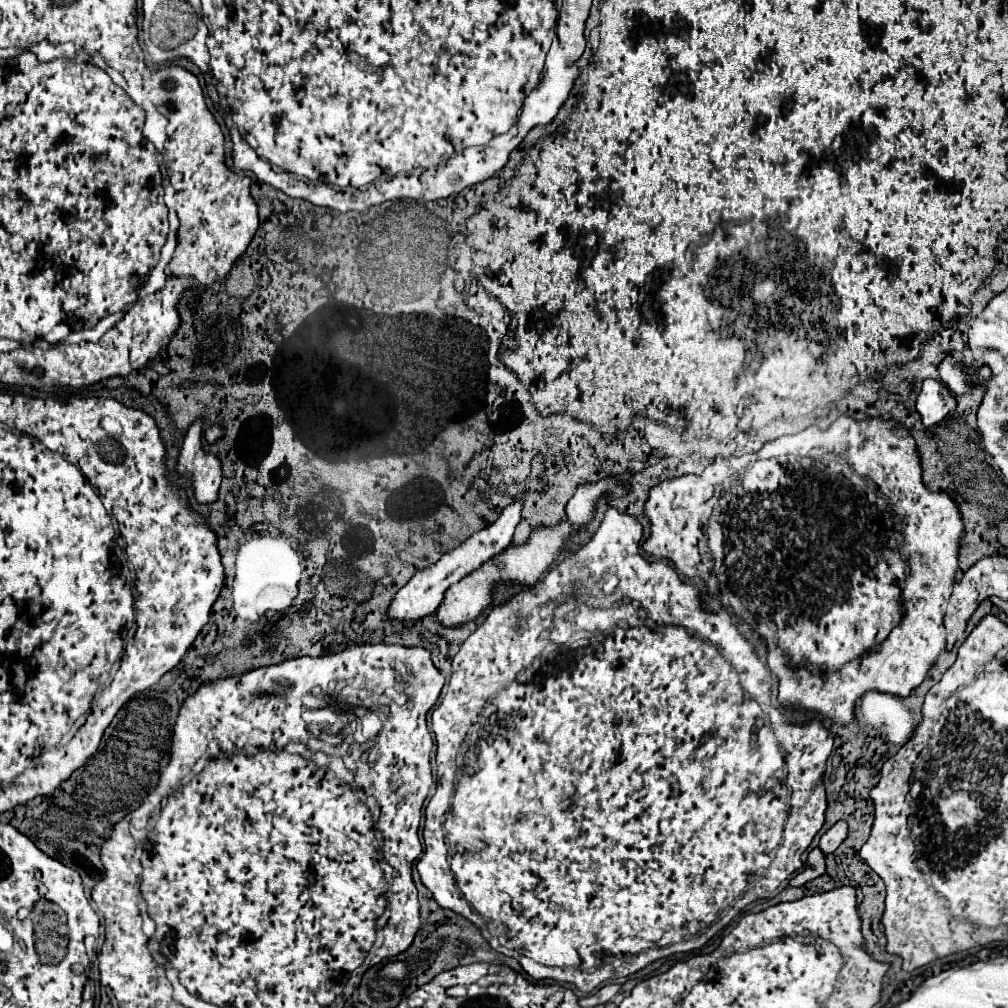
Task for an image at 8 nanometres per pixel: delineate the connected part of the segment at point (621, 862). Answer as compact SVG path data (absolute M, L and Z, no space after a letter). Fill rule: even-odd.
M611 507L611 509L607 509L607 513L605 513L605 517L603 517L603 521L601 521L601 525L599 525L599 527L597 527L597 531L595 531L595 533L593 533L593 537L591 537L591 539L589 539L589 541L587 541L587 543L585 543L585 545L583 545L583 547L579 547L579 549L577 549L577 551L573 551L573 553L571 553L571 555L569 555L569 557L565 557L565 559L563 559L563 561L561 561L561 563L557 563L557 565L555 565L555 567L553 567L553 569L549 569L549 573L547 573L547 577L545 577L545 579L543 579L543 581L539 581L539 583L535 583L535 585L529 585L529 587L527 587L527 589L525 589L525 591L519 591L519 593L517 593L517 595L513 595L513 597L511 597L511 599L507 599L507 601L503 601L503 603L501 603L501 605L495 605L495 607L493 607L493 609L491 609L491 613L489 613L489 617L487 617L487 619L485 619L485 621L483 621L483 623L481 623L481 625L479 625L479 629L477 629L477 631L475 631L475 633L471 633L471 635L469 635L469 639L467 639L467 641L465 641L465 643L463 643L463 645L461 645L461 649L459 649L459 653L457 653L457 655L455 655L455 657L453 657L453 673L451 673L451 679L449 679L449 687L447 687L447 695L445 695L445 697L443 697L443 701L441 701L441 705L439 705L439 707L437 707L437 709L435 709L435 711L433 711L433 715L431 715L431 729L433 729L433 733L435 733L435 741L437 741L437 757L435 757L435 759L437 759L437 781L439 781L439 785L437 785L437 791L435 791L435 795L433 795L433 797L431 797L431 801L429 801L429 805L427 805L427 809L425 809L425 817L427 817L427 821L425 821L425 828L424 828L424 831L423 831L423 839L424 839L424 843L425 843L425 853L423 853L423 857L421 857L421 861L419 861L419 863L417 863L417 871L419 871L419 875L421 875L421 883L423 883L423 885L425 885L425 887L427 887L427 889L429 889L429 891L431 891L431 893L433 893L433 899L435 899L435 901L437 901L437 903L439 903L439 907L443 907L443 909L451 909L451 911L453 911L453 913L457 913L457 915L461 915L461 917L465 917L465 919L467 919L467 921L471 921L471 923L473 923L473 925L475 925L475 927L477 927L477 929L479 929L479 931L481 931L481 935L483 935L483 937L485 937L485 935L487 935L487 931L489 931L489 933L491 933L491 935L495 935L495 937L497 937L497 939L499 939L499 943L500 943L500 946L501 946L501 947L500 947L500 948L498 948L498 950L496 950L496 951L497 951L497 952L499 952L499 953L502 953L502 954L504 954L504 955L506 955L506 956L510 956L510 957L514 957L514 958L515 958L515 959L517 959L517 961L519 961L519 963L521 963L521 967L523 967L523 969L525 969L525 973L527 973L527 975L531 975L531 977L533 977L533 979L535 979L535 981L543 981L543 979L551 979L551 981L557 981L557 983L571 983L571 985L575 985L575 987L577 987L577 989L579 989L579 991L583 991L583 993L585 993L585 995L587 995L587 993L591 993L591 991L593 991L593 989L597 989L597 987L599 987L599 985L601 985L601 983L603 983L603 981L609 981L609 979L619 979L619 977L629 977L629 975L633 975L633 973L637 973L637 971L641 971L641 969L643 969L643 967L647 967L647 965L649 965L649 963L653 963L653 961L657 961L657 959L665 959L665 957L669 957L669 955L675 955L675 953L692 953L692 952L696 952L696 951L699 951L699 950L700 950L700 949L702 949L702 948L703 948L703 947L704 947L704 946L705 946L705 945L706 945L706 944L707 944L707 943L708 943L708 941L709 941L709 940L710 940L710 939L712 939L712 938L713 938L713 937L714 937L714 936L715 936L715 935L716 935L716 934L717 934L717 933L718 933L718 932L719 932L719 931L720 931L720 930L722 930L722 929L721 929L721 928L720 928L720 927L721 927L721 925L718 925L718 920L719 920L719 918L724 918L724 919L725 919L725 920L726 920L726 919L728 919L728 918L730 918L730 919L728 919L728 922L729 922L729 923L730 923L730 922L731 922L731 921L732 921L732 919L733 919L733 917L734 917L734 916L735 916L735 915L736 915L736 914L737 914L737 911L736 911L736 910L735 910L735 909L734 909L734 907L732 907L732 908L729 908L729 909L727 909L727 907L731 907L731 905L733 905L733 901L735 901L735 899L739 899L739 897L741 897L741 895L743 895L743 893L745 893L745 891L747 891L747 889L749 889L749 885L751 885L751 879L749 879L749 877L753 877L753 875L755 875L755 877L759 877L759 875L761 875L761 873L762 873L762 875L765 875L765 873L766 873L766 872L767 872L767 875L765 875L765 877L761 877L761 879L759 879L759 881L757 881L757 883L755 883L755 887L753 887L753 891L749 891L749 893L745 893L745 895L743 895L743 899L739 899L739 901L737 901L737 909L743 909L743 907L745 907L745 905L749 905L749 903L751 903L751 901L755 901L755 899L771 899L771 897L773 897L773 891L775 891L775 889L777 889L777 887L779 887L779 885L781 885L781 883L783 883L783 881L785 881L785 879L787 879L787 877L789 877L789 875L791 875L791 873L795 873L795 871L797 871L797 869L801 869L801 865L803 865L803 863L801 863L801 853L803 853L803 851L805 851L805 849L807 849L807 847L809 847L809 843L811 843L811 841L813 841L813 837L815 837L815 835L817 835L817 833L819 833L819 829L821 829L821 827L823 827L823 823L825 823L825 809L827 809L827 799L825 799L825 785L823 785L823 775L825 775L825 763L827 763L827 757L829 757L829 755L831 755L831 751L833 751L833 735L831 735L831 733L829 733L829 729L825 729L825 727L823 727L823 725L821 725L821 721L817 721L817 719L813 719L813 721L809 721L809 723L803 723L803 725L799 725L799 723L787 723L787 719L784 719L784 718L783 718L783 717L782 717L782 715L780 715L780 714L781 714L781 713L780 713L780 712L779 712L779 713L777 713L777 711L773 711L773 713L771 713L771 715L768 715L768 716L769 716L769 717L767 717L767 715L765 715L765 713L763 713L763 709L761 709L761 705L771 705L771 681L769 681L769 677L767 677L767 667L765 667L765 665L763 665L763 663L761 663L761 659L759 659L759 655L757 655L757 651L755 651L755 649L753 649L753 645L751 645L751 643L749 643L749 641L747 641L747 639L743 639L743 637L741 637L741 631L739 631L739 625L737 625L737 623L735 623L735 621L733 621L733 617L731 617L731 615L729 615L729 613L727 613L727 611L719 611L719 613L713 613L713 611L707 611L707 609L705 609L705 607L703 607L703 603L701 603L701 599L699 599L699 589L697 589L697 587L693 587L693 585L689 585L689 583L683 583L683 581L681 581L681 579L679 579L679 575L677 575L677 573L675 573L675 569L671 569L671 567L669 567L669 565L667 565L667 563L665 563L665 561L653 561L653 563L649 563L649 561L647 561L647 559L643 559L643 557L641 557L641 555L639 555L639 541L641 541L641 535L643 535L643 525L641 525L641 523L639 523L639 521L637 521L637 519L635 519L635 517L631 517L631 515L627 515L627 513L621 513L621 511L617 511L617 509L613 509L613 507ZM612 574L613 574L613 575L619 575L619 577L621 577L621 583L619 583L619 587L617 587L617 589L619 589L619 591L621 591L621 593L635 593L635 599L637 599L637 601L641 601L641 607L643 607L643 609L645 609L645 611L647 611L647 615L649 615L649 617L651 617L651 619L647 619L647 617L645 617L645 623L641 623L641 627L629 627L629 625L625 625L625 623L617 623L617 627L613 627L613 631L595 631L595 633L591 633L591 635L589 635L589 637L591 637L591 641L589 641L589 643L587 643L587 645L593 645L593 649L587 649L587 651L593 651L593 653L573 653L573 651L571 651L571 643L563 643L563 645L555 645L555 644L556 644L556 643L553 643L553 642L552 642L552 641L551 641L551 640L550 640L550 639L551 639L551 637L549 637L549 631L545 631L545 629L543 629L543 627L541 627L541 615L545 615L545 614L546 614L546 613L541 613L541 611L543 611L543 609L542 609L542 607L541 607L541 605L545 605L545 603L549 603L549 599L553 599L553 597L555 597L555 595L558 595L558 599L567 599L567 597L568 597L568 593L571 593L571 591L573 591L573 583L575 583L575 581L579 581L579 579L588 579L588 581L590 581L590 583L589 583L589 585L590 585L590 584L591 584L591 583L594 583L594 582L596 582L596 579L599 579L599 577L602 577L602 576L603 576L603 577L604 577L604 575L609 575L609 576L610 576L610 575L612 575ZM785 763L786 763L786 765L787 765L787 787L789 787L789 789L791 789L791 797L790 797L790 800L789 800L789 791L787 791L787 787L785 787ZM605 956L615 956L615 957L616 957L616 958L618 958L618 959L619 959L619 960L620 960L620 961L621 961L621 963L620 963L620 964L619 964L619 966L618 966L618 967L613 967L613 966L612 966L612 965L610 965L610 964L606 964L606 965L605 965L605 964L604 964L604 963L603 963L603 957L605 957Z

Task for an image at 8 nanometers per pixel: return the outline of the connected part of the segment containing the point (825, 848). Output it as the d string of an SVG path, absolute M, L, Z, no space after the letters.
M837 821L819 841L819 849L823 851L823 855L833 853L847 837L847 823L845 821Z

